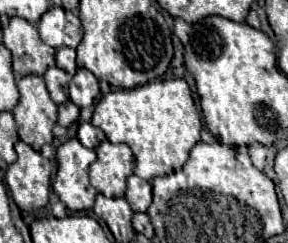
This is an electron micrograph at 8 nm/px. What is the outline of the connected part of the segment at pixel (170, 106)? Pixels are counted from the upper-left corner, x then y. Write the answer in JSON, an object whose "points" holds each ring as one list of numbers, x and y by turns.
{"points":[[183,79,153,81,133,89,107,93,97,103,91,123,99,127,111,143,125,143,131,147,135,155,133,173,145,181,181,169,189,151,199,141,201,131,201,117,193,103,191,89]]}

